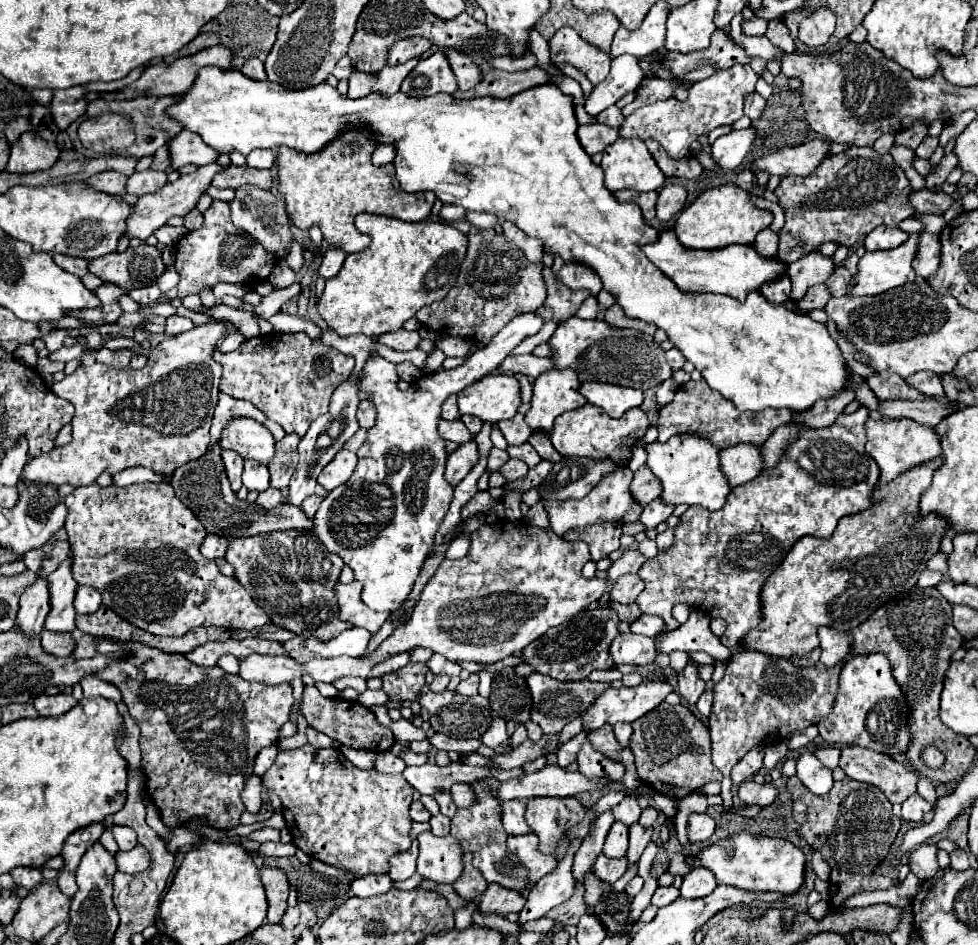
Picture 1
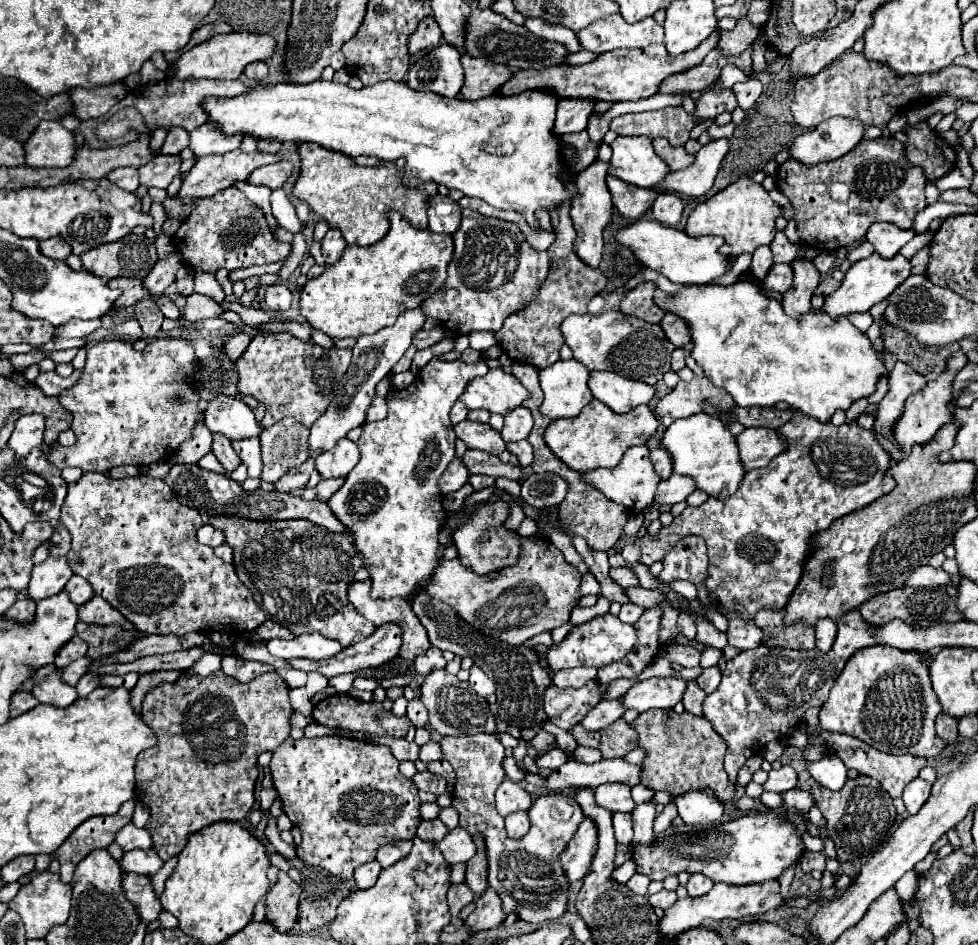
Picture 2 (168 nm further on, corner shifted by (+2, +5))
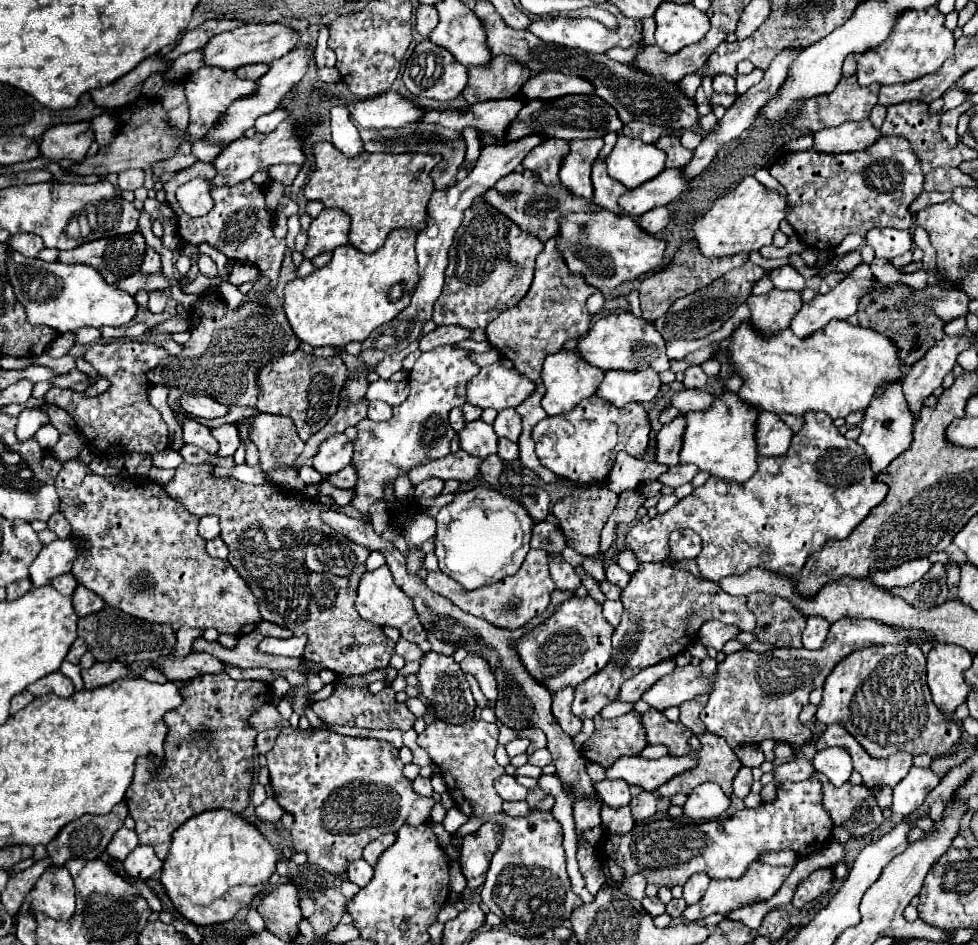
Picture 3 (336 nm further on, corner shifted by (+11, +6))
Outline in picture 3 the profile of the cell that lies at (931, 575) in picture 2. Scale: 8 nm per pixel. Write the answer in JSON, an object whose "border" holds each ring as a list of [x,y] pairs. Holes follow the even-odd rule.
{"border":[[[913,559],[909,563],[903,563],[901,567],[893,567],[889,571],[881,571],[877,567],[873,567],[873,571],[869,571],[869,579],[885,589],[893,589],[893,587],[903,587],[903,585],[911,585],[915,581],[919,581],[927,571],[929,571],[931,563],[929,559]]]}

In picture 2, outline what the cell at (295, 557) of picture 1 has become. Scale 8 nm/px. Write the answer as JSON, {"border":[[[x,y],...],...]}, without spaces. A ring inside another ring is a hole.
{"border":[[[216,516],[210,520],[210,524],[224,532],[226,544],[234,550],[234,568],[242,584],[252,592],[258,606],[266,610],[268,618],[276,624],[286,626],[296,636],[320,632],[326,638],[338,640],[344,648],[358,640],[364,640],[374,632],[376,626],[366,622],[366,618],[362,618],[346,600],[346,590],[354,580],[354,572],[362,566],[362,560],[356,556],[350,536],[334,534],[308,520],[256,522],[232,516]]]}

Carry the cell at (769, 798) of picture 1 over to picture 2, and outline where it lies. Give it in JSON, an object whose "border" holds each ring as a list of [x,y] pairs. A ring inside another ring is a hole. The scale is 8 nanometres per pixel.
{"border":[[[782,766],[780,770],[770,770],[770,776],[762,784],[762,788],[766,792],[778,792],[778,794],[782,794],[786,790],[792,790],[796,786],[796,780],[798,780],[798,774],[790,766]]]}

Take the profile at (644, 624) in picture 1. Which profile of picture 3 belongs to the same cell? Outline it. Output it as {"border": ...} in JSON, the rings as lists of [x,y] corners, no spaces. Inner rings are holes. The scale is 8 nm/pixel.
{"border":[[[605,601],[603,603],[603,613],[605,613],[605,619],[613,625],[613,627],[617,627],[619,625],[619,621],[621,621],[621,613],[623,613],[623,605],[619,603],[619,601]]]}

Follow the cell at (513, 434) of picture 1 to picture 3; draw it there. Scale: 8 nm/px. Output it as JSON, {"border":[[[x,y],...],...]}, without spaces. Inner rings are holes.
{"border":[[[501,409],[493,427],[499,437],[507,437],[511,441],[517,441],[521,435],[521,415],[515,409]]]}

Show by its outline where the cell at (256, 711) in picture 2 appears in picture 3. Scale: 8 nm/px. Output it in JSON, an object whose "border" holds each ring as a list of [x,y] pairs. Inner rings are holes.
{"border":[[[225,671],[221,675],[203,675],[193,679],[183,691],[183,705],[165,715],[169,727],[165,739],[165,761],[163,769],[153,775],[151,759],[139,759],[135,769],[135,779],[125,793],[129,815],[135,819],[135,831],[141,845],[151,845],[155,855],[163,861],[171,845],[171,833],[181,827],[193,815],[211,809],[227,809],[233,813],[243,813],[249,805],[249,789],[253,781],[253,751],[257,731],[247,725],[247,719],[263,703],[271,699],[271,691],[261,681],[233,681]]]}

